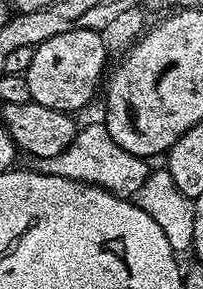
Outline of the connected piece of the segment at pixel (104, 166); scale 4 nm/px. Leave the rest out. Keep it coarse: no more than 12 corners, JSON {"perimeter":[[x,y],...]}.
{"perimeter":[[105,122],[83,126],[35,171],[134,197],[152,167]]}

